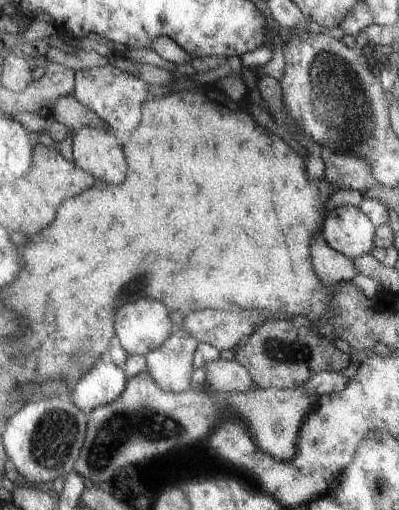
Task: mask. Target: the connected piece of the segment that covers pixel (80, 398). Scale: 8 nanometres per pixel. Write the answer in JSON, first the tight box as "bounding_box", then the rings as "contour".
{"bounding_box":[73,359,129,413],"contour":[[[101,359],[93,369],[89,369],[73,391],[73,401],[87,413],[93,413],[99,407],[115,403],[125,389],[129,379],[117,363],[111,359]]]}

